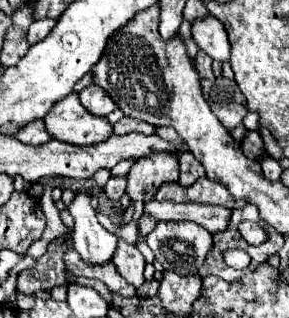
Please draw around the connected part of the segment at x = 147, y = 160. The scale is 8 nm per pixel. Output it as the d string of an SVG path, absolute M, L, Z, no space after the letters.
M171 151L151 153L135 161L127 175L127 195L133 201L151 201L157 189L167 181L179 179L179 155Z

